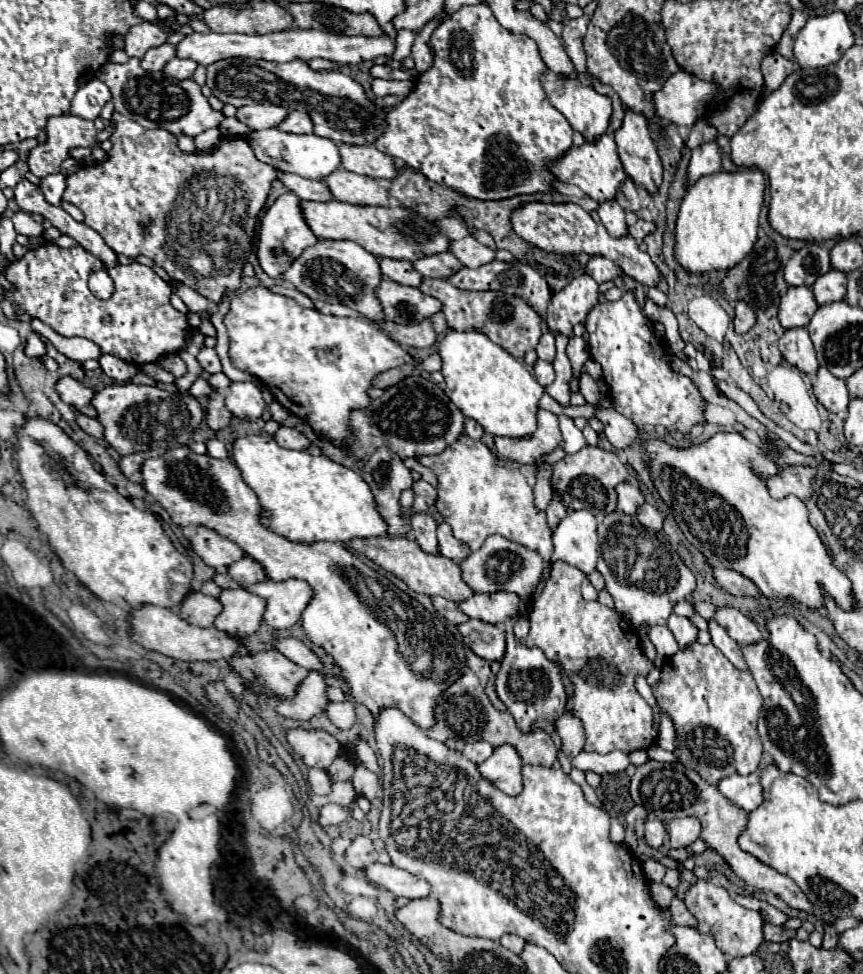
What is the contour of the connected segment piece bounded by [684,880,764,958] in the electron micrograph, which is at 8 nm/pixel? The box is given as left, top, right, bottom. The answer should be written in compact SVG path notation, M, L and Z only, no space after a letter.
M698 880L696 884L692 884L686 890L684 902L686 902L688 910L694 914L694 918L698 920L696 930L700 934L712 934L716 940L716 946L730 958L754 954L758 950L758 946L764 942L764 936L762 936L764 920L762 920L760 912L740 906L724 888L708 882L708 880Z

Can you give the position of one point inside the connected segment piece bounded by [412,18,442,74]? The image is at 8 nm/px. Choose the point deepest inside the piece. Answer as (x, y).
(421, 52)

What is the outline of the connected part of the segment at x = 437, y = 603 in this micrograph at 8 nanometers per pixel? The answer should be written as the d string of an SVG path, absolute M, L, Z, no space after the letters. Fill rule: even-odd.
M434 596L434 598L432 598L432 604L434 604L436 612L442 614L450 624L462 624L462 622L468 622L468 616L466 616L464 612L458 610L456 602L446 600L446 598L442 598L442 596Z

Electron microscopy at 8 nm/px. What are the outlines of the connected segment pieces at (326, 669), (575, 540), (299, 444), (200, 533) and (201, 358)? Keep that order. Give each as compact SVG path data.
M296 638L278 640L278 642L276 642L276 648L278 648L278 652L282 652L286 658L290 658L292 662L296 662L298 666L302 666L302 668L306 668L306 670L316 670L316 672L322 672L322 674L340 676L340 668L338 668L336 664L326 664L326 662L318 660L318 656L316 656L308 646L304 646L300 640L296 640Z
M588 510L570 512L552 534L554 554L552 560L568 562L580 568L584 574L596 570L598 560L598 536L596 518Z
M280 426L280 430L274 434L276 442L284 448L292 448L292 450L306 450L312 446L312 442L300 434L296 428L288 428L288 426Z
M204 526L196 528L196 534L190 538L190 544L192 544L194 552L208 566L212 566L216 570L222 570L244 556L244 552L234 542L230 542L228 538L222 538L220 534L216 534L214 530L208 530Z
M202 348L202 350L198 352L196 360L198 360L198 364L200 364L200 366L202 366L206 372L210 372L210 374L222 372L222 364L220 364L220 358L218 358L216 350L212 350L212 348Z

